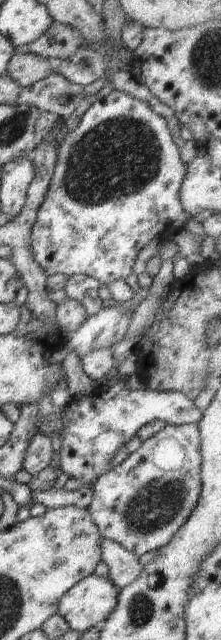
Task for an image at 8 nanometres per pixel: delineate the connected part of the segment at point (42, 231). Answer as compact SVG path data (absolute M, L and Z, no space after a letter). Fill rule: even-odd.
M114 89L101 100L90 105L90 108L84 113L80 119L78 128L69 133L64 132L61 136L57 163L52 175L44 202L40 205L37 212L34 226L31 230L31 249L34 260L42 267L47 275L64 275L71 277L72 275L85 274L93 279L99 280L100 284L112 284L115 280L133 279L132 266L136 262L138 253L148 242L152 242L156 236L169 237L180 232L185 228L185 222L190 218L184 207L182 206L180 189L187 173L187 164L181 159L179 148L176 147L170 129L166 125L166 119L159 113L156 113L151 104L134 98L129 94Z

